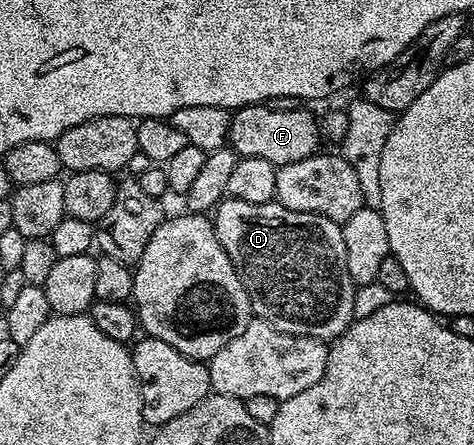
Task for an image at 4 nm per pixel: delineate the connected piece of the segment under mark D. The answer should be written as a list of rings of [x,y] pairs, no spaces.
[[[226,197],[213,211],[217,240],[233,260],[233,268],[251,301],[251,312],[256,319],[268,322],[286,334],[306,338],[334,340],[347,331],[356,317],[357,287],[345,264],[345,236],[340,223],[309,212],[293,212],[280,202],[245,204],[245,200]]]

